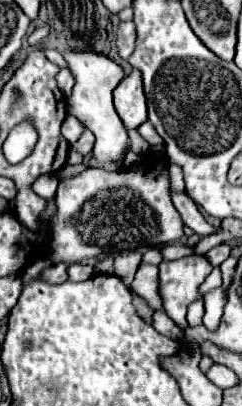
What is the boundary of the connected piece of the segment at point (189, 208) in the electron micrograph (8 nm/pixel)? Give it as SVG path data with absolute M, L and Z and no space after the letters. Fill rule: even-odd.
M171 190L171 198L173 198L173 204L175 208L179 210L185 226L189 226L193 232L197 232L199 236L209 236L209 234L217 234L221 228L215 228L211 226L203 214L199 212L197 204L187 196L187 192L175 192Z

